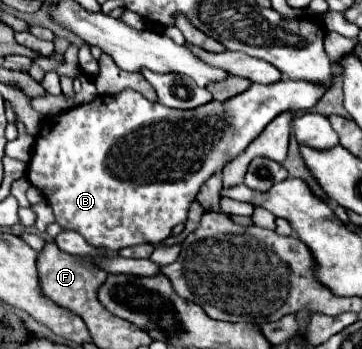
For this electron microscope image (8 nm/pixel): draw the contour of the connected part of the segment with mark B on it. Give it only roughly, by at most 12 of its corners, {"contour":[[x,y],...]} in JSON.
{"contour":[[326,85],[44,119],[28,181],[94,247],[158,245]]}

